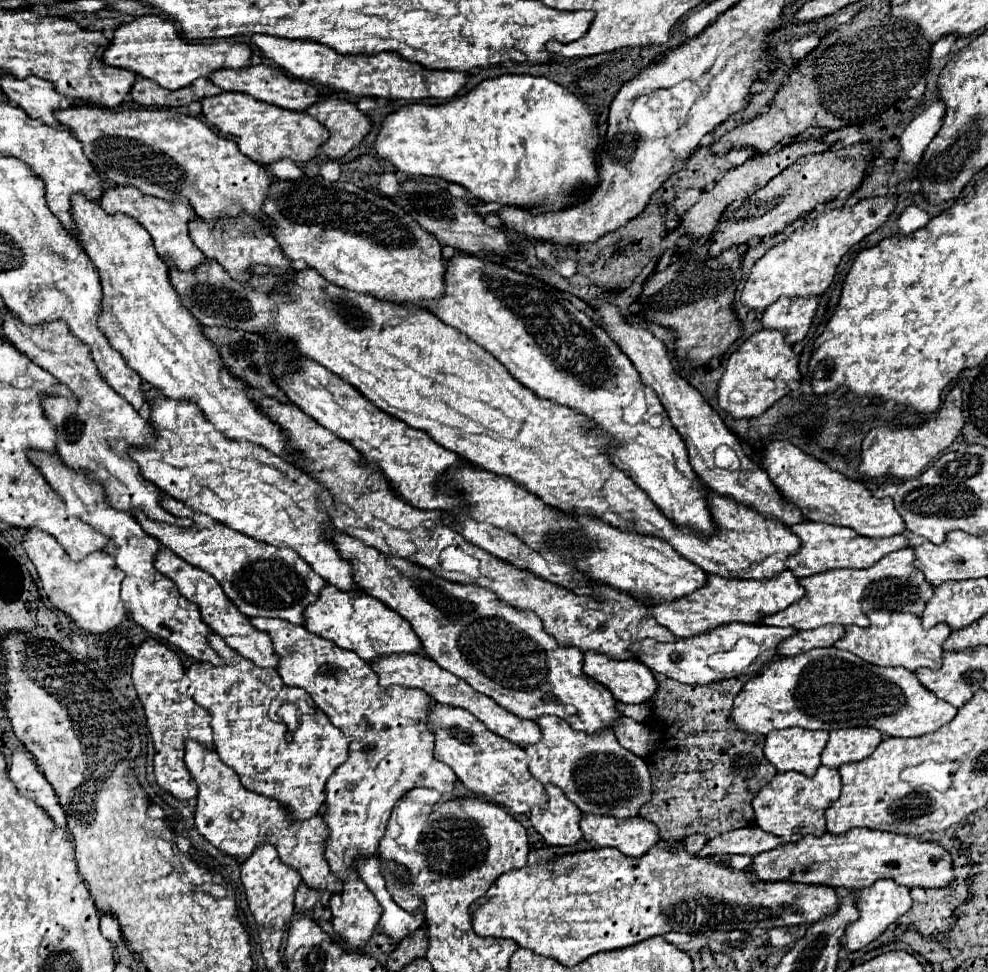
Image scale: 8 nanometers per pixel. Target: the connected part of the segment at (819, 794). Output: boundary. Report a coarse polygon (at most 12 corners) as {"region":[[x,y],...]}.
{"region":[[777,772],[753,798],[755,824],[783,842],[825,834],[841,776]]}

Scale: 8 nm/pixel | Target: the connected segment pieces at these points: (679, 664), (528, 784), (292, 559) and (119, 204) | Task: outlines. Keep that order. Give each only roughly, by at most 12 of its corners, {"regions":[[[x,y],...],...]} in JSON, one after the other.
{"regions":[[[731,622],[663,644],[641,640],[631,654],[651,670],[685,684],[723,674],[711,654],[743,636],[775,656],[795,628]],[[431,702],[435,758],[465,788],[527,814],[547,802],[521,746]],[[161,494],[191,528],[141,528],[209,572],[249,618],[303,624],[325,580],[291,548]],[[113,186],[99,204],[133,216],[157,254],[183,272],[203,264],[189,238],[195,216],[183,200]]]}

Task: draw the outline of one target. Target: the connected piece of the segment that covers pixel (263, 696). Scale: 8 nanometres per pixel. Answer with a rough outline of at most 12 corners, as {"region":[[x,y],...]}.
{"region":[[217,634],[223,666],[179,688],[211,712],[241,784],[315,816],[351,740],[315,708],[289,732],[269,712],[277,670]]}

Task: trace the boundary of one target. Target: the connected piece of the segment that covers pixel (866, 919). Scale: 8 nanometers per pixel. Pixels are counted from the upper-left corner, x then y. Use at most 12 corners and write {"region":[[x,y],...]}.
{"region":[[877,880],[855,892],[859,918],[841,938],[863,950],[911,908],[907,886]]}

